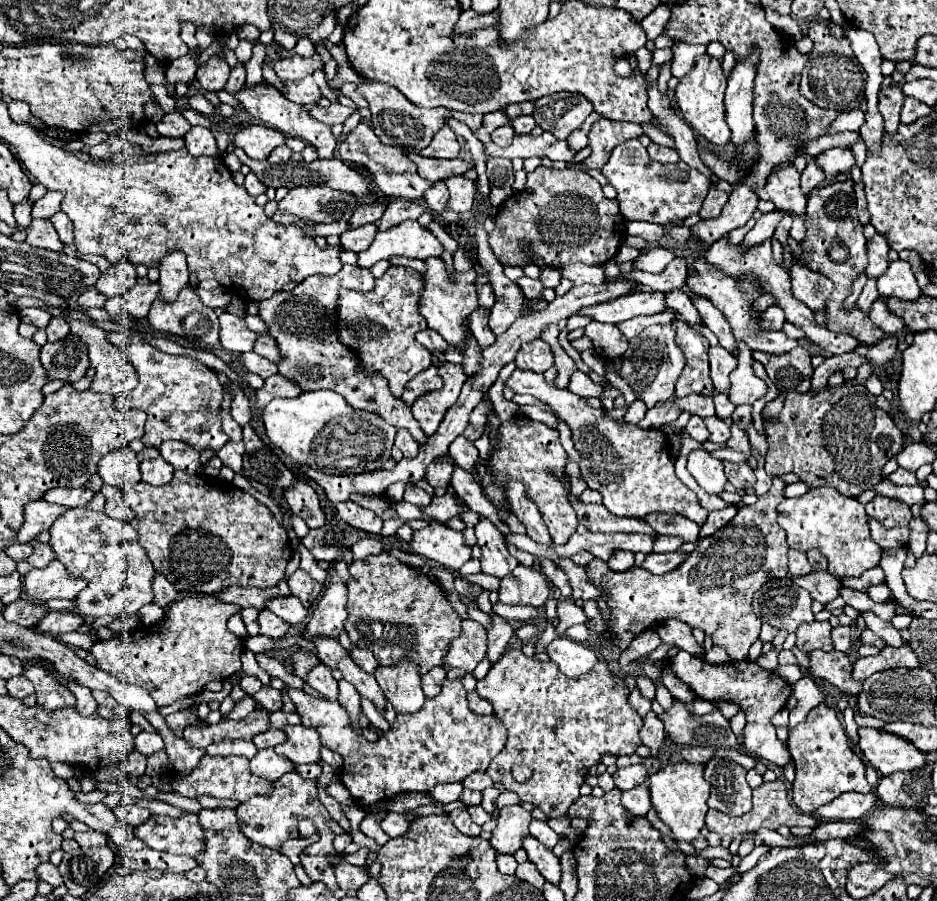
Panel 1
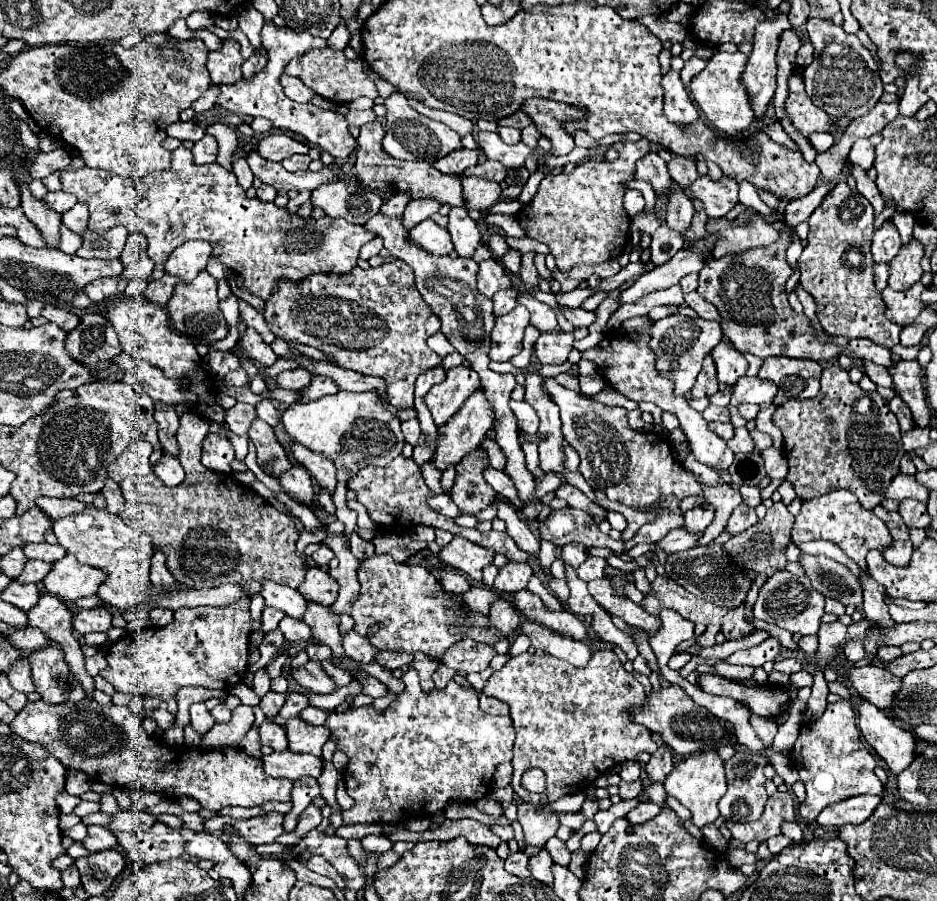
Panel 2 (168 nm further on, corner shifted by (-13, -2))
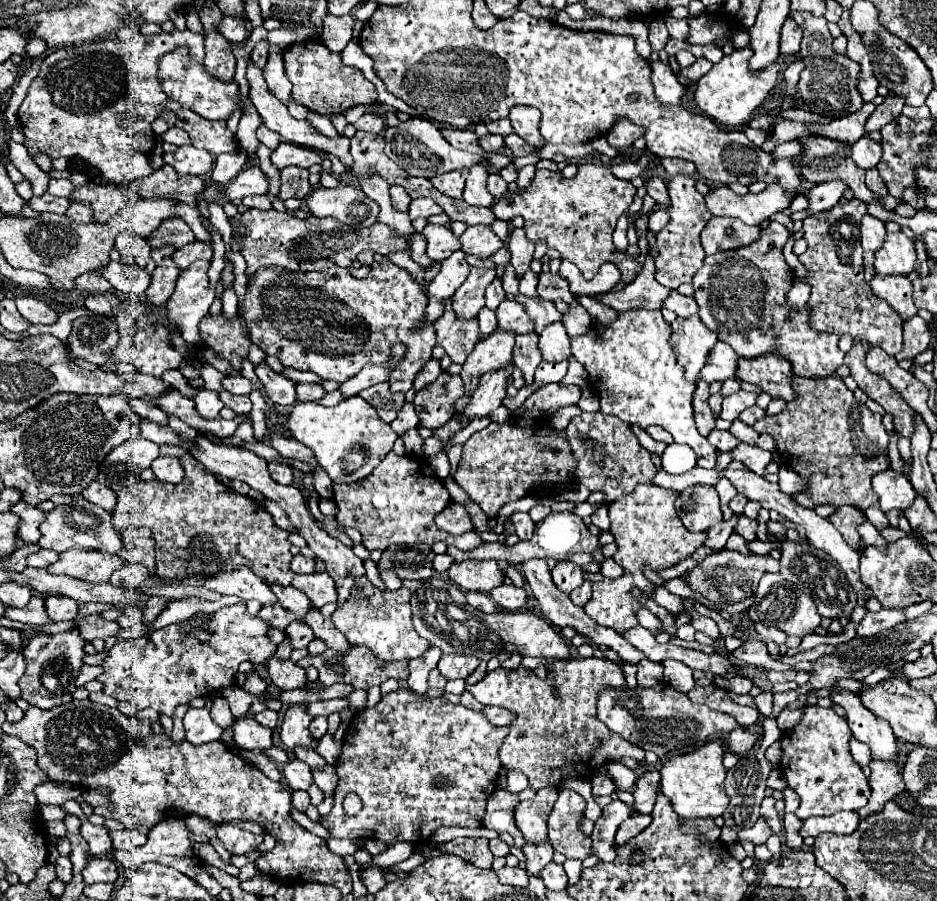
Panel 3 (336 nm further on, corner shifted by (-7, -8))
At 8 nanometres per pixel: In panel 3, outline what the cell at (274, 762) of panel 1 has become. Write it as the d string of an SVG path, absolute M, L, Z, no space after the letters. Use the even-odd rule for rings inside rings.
M293 758L283 766L283 780L291 790L307 790L313 784L313 774L305 762Z

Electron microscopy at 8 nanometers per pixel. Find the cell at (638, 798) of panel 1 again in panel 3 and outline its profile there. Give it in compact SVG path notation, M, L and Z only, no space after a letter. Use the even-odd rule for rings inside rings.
M633 814L629 816L617 830L617 836L615 836L615 842L617 844L623 844L627 840L631 840L633 836L637 836L639 832L643 832L643 828L647 828L651 824L651 816L649 814Z

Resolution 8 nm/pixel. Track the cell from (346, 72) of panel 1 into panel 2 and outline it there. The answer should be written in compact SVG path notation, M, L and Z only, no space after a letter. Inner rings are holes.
M321 48L321 50L309 50L305 52L305 56L291 60L285 66L285 74L289 76L297 76L299 80L303 80L315 94L335 102L335 104L347 104L359 96L367 96L367 98L377 98L377 86L367 78L367 74L363 72L363 62L361 60L347 60L343 51L331 50L331 48Z

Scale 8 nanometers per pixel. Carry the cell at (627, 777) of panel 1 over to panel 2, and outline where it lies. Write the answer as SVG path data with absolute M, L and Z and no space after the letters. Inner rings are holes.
M637 780L637 782L633 782L633 784L627 784L627 782L621 782L619 784L619 796L621 796L621 800L629 800L629 798L637 798L639 796L639 792L641 792L641 780Z

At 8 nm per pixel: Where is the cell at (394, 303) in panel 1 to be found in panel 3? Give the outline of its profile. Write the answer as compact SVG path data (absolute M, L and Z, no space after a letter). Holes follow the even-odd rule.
M373 262L371 272L365 278L355 278L347 268L321 270L321 272L289 272L283 268L263 268L247 284L245 296L245 320L251 340L271 356L277 356L283 366L295 370L309 370L321 378L343 382L355 376L365 364L385 366L391 360L391 350L395 344L405 346L405 356L391 368L389 386L391 392L407 392L413 386L417 372L431 360L431 350L435 346L435 330L431 326L421 326L425 318L427 296L423 294L419 282L415 282L403 268L393 262Z

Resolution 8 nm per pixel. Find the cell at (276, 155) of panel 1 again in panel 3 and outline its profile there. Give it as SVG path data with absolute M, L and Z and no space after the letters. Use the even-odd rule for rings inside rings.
M289 166L281 170L281 192L279 198L305 198L309 194L309 172L305 168Z

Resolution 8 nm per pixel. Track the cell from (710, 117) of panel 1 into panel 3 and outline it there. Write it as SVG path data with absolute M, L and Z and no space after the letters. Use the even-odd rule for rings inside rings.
M751 48L735 50L731 56L723 56L721 62L713 64L713 68L697 80L695 86L695 102L697 106L719 126L727 130L739 130L753 114L753 110L765 100L771 88L777 84L779 64L773 62L769 70L763 72L749 72L747 62L751 58Z

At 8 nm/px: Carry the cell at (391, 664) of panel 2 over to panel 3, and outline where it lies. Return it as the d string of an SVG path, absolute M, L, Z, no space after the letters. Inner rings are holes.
M353 646L347 654L335 654L335 650L329 650L329 648L327 648L321 656L317 656L317 658L307 656L307 658L303 658L303 660L299 660L297 664L299 664L301 668L315 666L315 668L319 670L319 682L323 682L325 686L345 682L345 684L351 684L353 688L369 690L371 686L379 686L379 684L383 684L385 680L389 680L390 678L407 680L409 676L408 661L385 662L385 660L377 658L375 654L371 654L371 650L365 648L365 646Z

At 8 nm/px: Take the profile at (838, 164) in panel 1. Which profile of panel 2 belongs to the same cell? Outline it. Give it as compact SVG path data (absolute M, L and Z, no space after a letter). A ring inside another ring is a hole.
M857 140L851 148L849 162L861 166L863 170L869 170L873 166L873 160L875 160L875 148L871 146L871 142L869 140Z

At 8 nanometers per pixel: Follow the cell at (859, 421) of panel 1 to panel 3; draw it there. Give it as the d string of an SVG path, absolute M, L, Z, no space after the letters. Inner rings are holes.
M839 376L829 378L795 378L797 400L787 402L785 410L775 416L765 416L755 422L757 432L767 432L775 438L781 464L791 468L805 482L805 490L791 498L803 508L819 504L845 506L853 504L861 510L877 502L871 488L875 474L889 470L889 434L881 416L857 402L853 392Z

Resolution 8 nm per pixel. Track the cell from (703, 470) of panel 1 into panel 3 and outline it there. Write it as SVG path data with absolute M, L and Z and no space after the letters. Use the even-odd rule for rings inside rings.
M631 310L631 314L619 314L607 330L591 328L585 336L573 338L571 354L585 366L603 414L613 414L623 422L639 424L641 428L657 424L665 428L675 442L691 446L697 456L705 458L715 452L715 446L711 446L695 428L691 414L695 382L683 378L683 368L675 362L669 334L671 326L663 320L661 312Z

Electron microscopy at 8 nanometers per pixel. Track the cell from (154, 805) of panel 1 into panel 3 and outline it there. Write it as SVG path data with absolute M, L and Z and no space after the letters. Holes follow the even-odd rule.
M219 824L217 836L229 854L247 854L263 842L263 834L253 834L229 824Z

